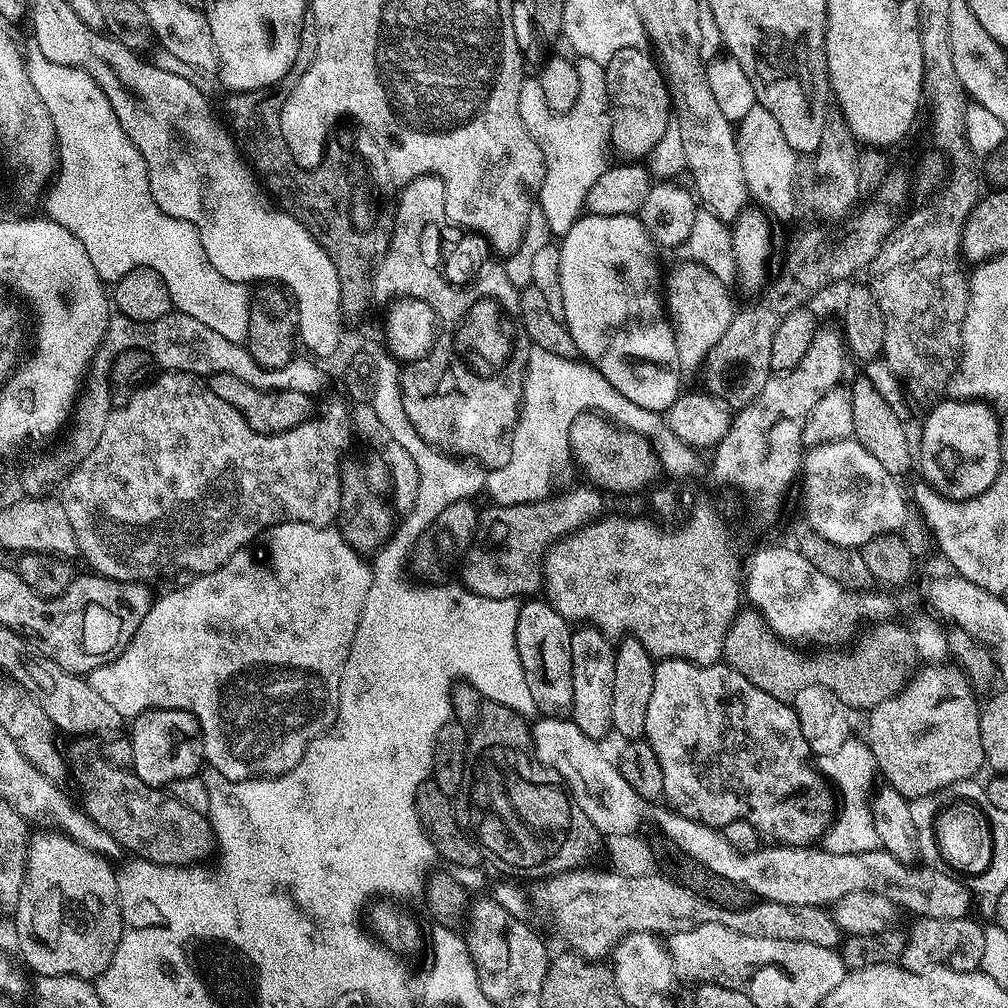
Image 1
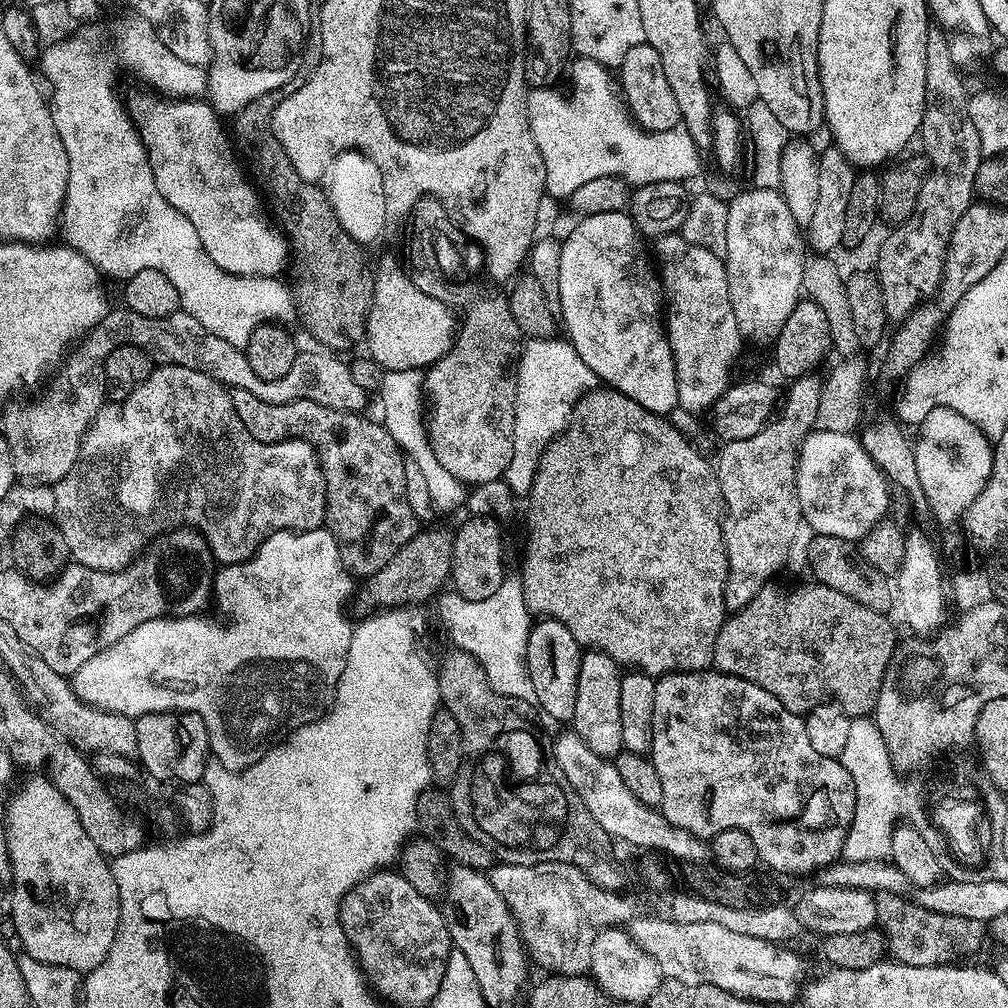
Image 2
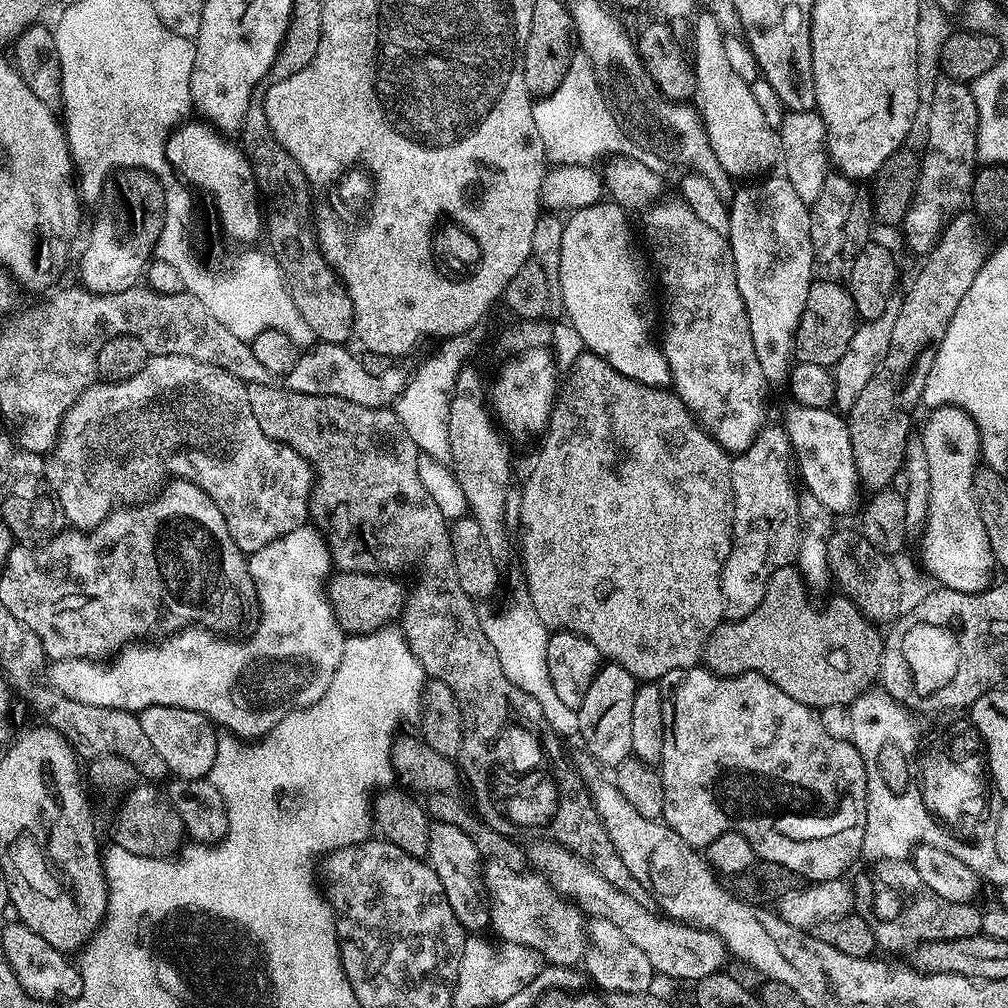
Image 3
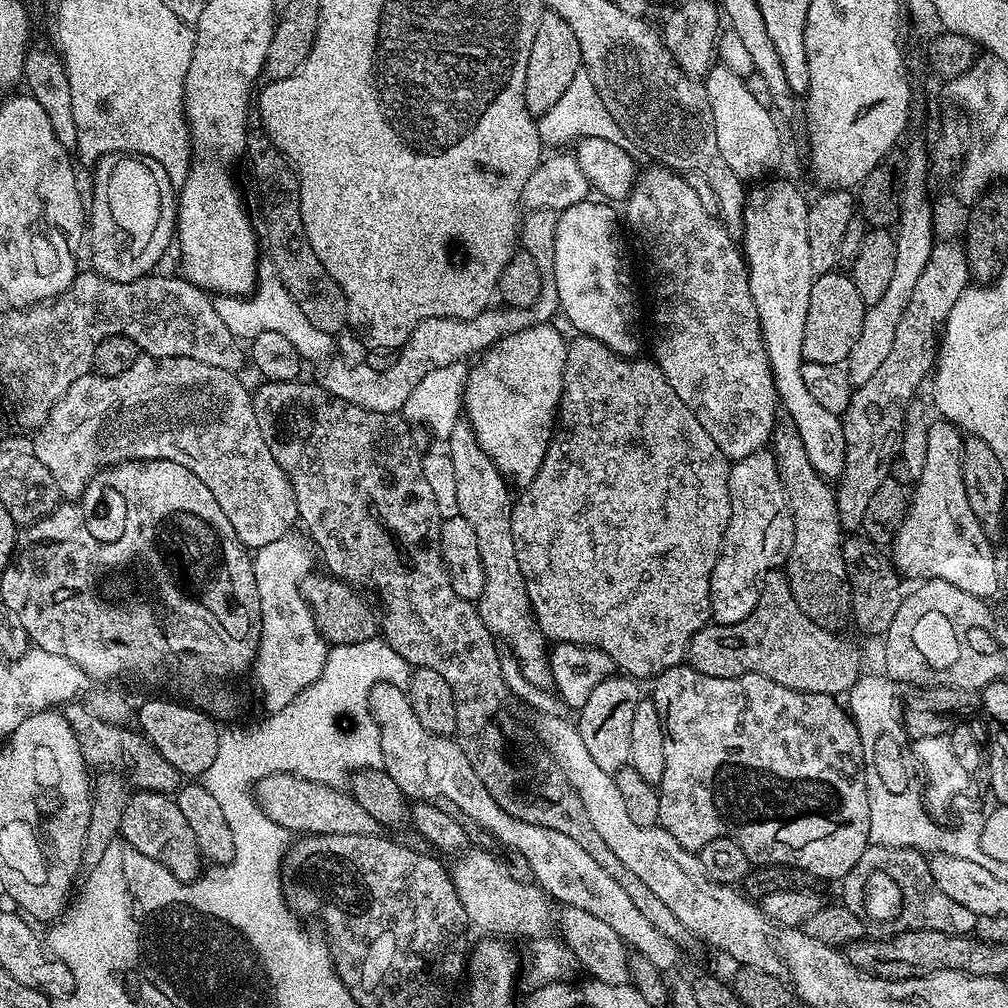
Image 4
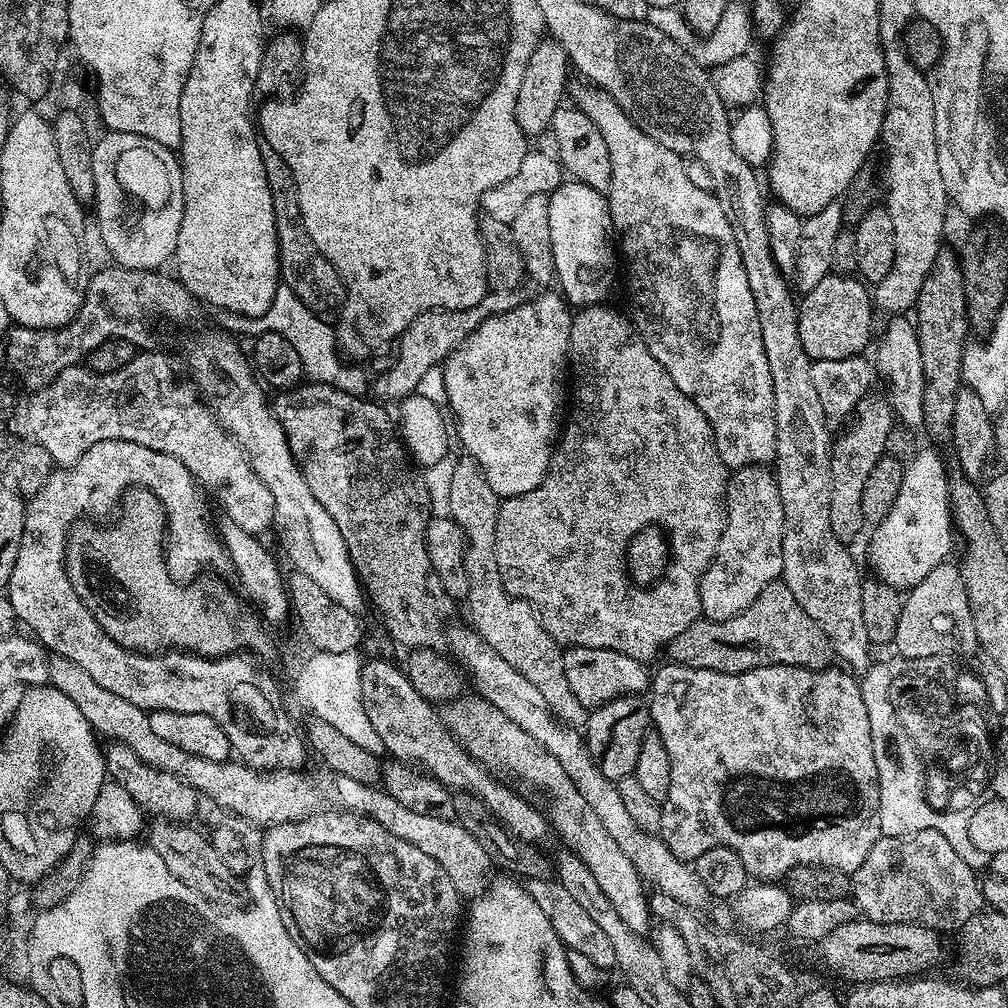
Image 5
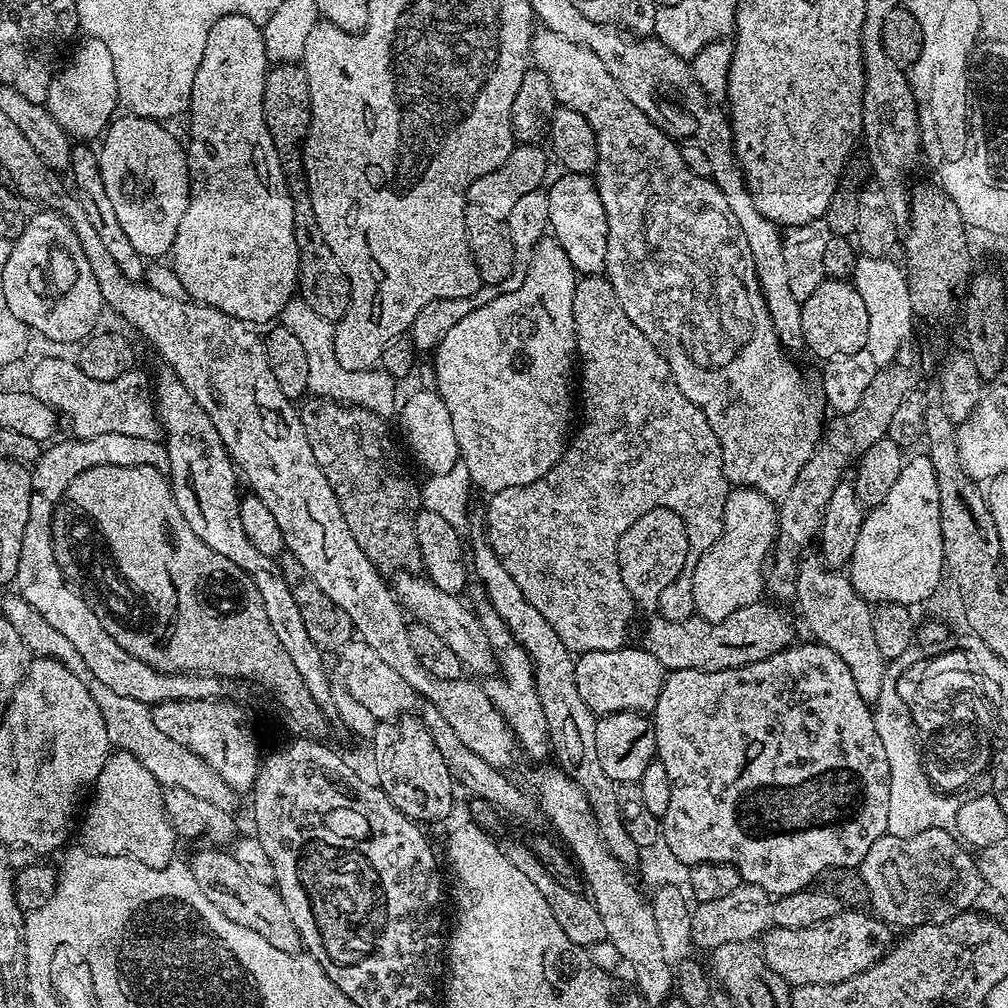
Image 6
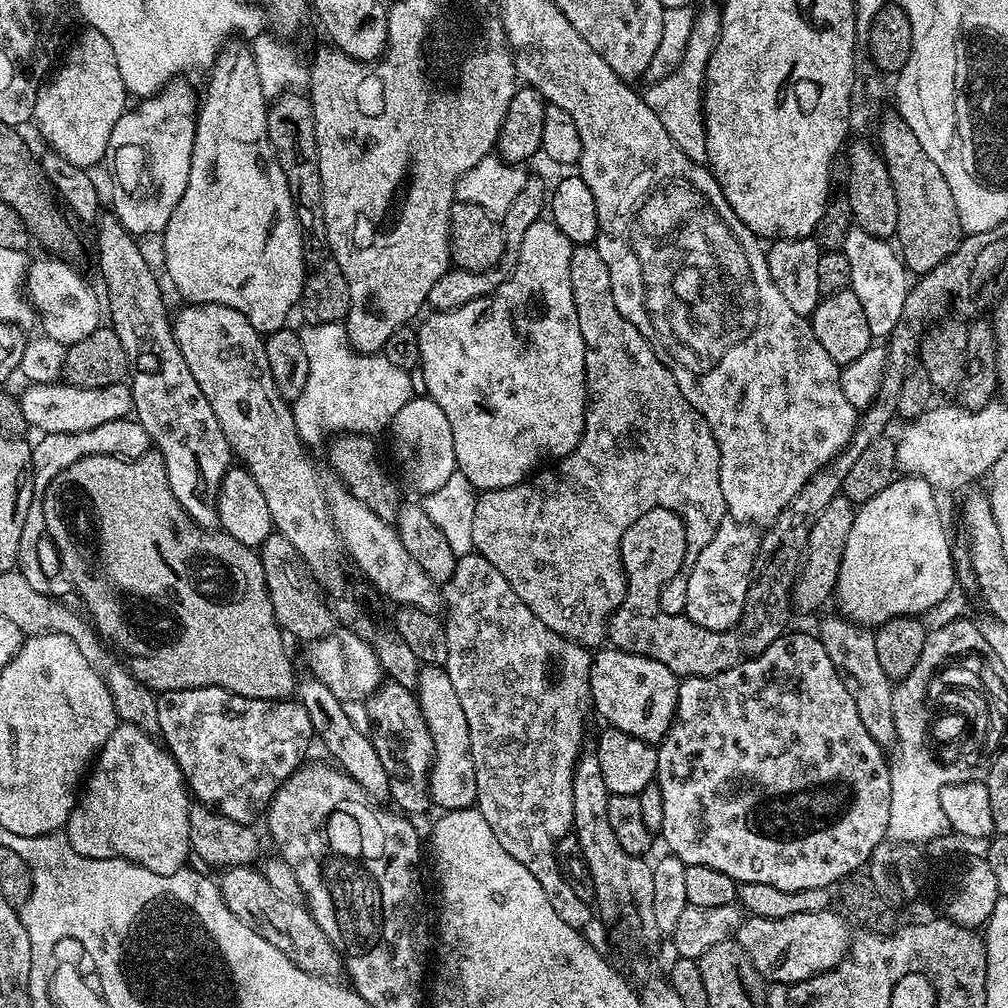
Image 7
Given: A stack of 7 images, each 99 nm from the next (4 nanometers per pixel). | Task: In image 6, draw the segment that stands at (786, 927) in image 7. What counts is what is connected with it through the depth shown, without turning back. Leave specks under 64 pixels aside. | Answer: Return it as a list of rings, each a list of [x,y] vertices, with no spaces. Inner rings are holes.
[[[841,910],[834,918],[826,918],[826,922],[818,922],[818,926],[806,926],[802,930],[769,927],[762,936],[762,951],[770,970],[790,986],[837,984],[877,964],[893,943],[893,929],[883,920],[864,910]]]

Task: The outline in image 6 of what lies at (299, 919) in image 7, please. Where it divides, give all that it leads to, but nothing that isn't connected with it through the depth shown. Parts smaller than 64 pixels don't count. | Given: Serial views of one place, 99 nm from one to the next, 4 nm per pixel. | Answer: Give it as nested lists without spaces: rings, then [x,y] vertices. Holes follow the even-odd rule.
[[[203,846],[190,859],[190,867],[194,874],[194,882],[202,886],[202,894],[230,918],[230,922],[238,922],[238,926],[246,926],[278,950],[286,950],[293,954],[301,951],[300,935],[290,918],[290,910],[286,910],[286,902],[282,902],[279,892],[271,884],[263,884],[250,878],[248,871],[243,868],[231,851],[221,850],[216,846]]]

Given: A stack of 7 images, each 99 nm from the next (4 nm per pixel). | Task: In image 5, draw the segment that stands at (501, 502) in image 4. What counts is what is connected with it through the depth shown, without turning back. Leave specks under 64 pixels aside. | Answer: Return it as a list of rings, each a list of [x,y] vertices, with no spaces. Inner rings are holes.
[[[467,454],[461,455],[454,466],[454,479],[450,481],[450,516],[464,535],[464,573],[470,582],[466,601],[469,616],[467,619],[470,621],[470,627],[483,640],[490,642],[490,646],[494,646],[494,650],[498,650],[498,654],[506,658],[506,662],[510,662],[514,670],[518,670],[518,674],[522,674],[530,682],[534,682],[534,686],[538,686],[542,698],[546,698],[546,706],[550,706],[557,720],[562,721],[569,728],[583,729],[588,723],[589,709],[584,708],[582,702],[578,702],[578,698],[574,698],[574,690],[570,690],[570,682],[566,682],[564,652],[561,645],[557,644],[555,638],[541,626],[536,609],[527,600],[519,595],[511,596],[504,589],[505,577],[496,561],[496,522],[500,502],[501,497],[496,496],[494,490],[490,490],[490,482],[486,482],[486,474],[482,474],[478,462],[474,462]]]

